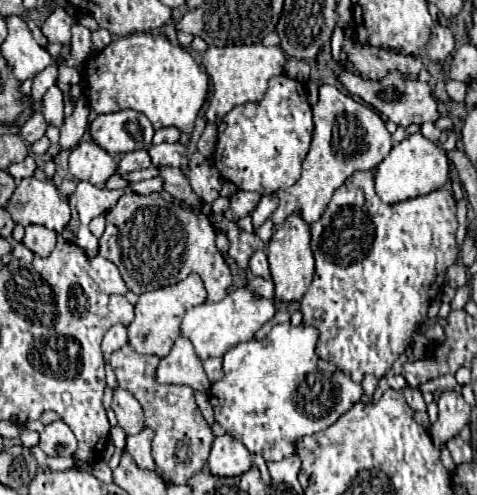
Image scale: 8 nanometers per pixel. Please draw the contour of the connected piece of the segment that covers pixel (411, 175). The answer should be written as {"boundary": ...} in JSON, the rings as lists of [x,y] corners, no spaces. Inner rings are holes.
{"boundary":[[[413,133],[401,143],[393,145],[391,153],[377,165],[375,189],[381,201],[397,203],[403,199],[427,195],[435,189],[441,189],[449,179],[449,159],[445,149],[439,143],[429,141],[421,133]]]}

